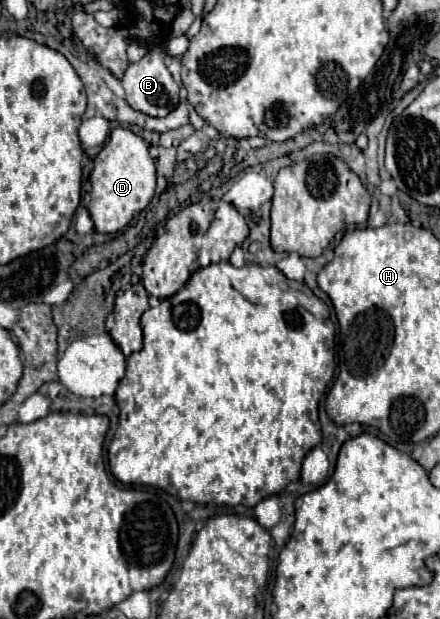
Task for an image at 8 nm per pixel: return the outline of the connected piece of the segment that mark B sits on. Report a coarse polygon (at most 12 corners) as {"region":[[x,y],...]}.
{"region":[[163,51],[127,67],[127,103],[163,117],[179,105]]}

